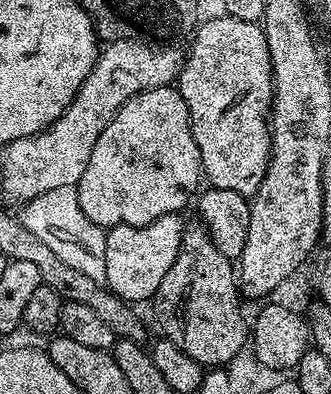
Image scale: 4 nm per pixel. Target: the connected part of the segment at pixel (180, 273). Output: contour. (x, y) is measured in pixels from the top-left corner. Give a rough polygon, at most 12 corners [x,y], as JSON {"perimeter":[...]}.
{"perimeter":[[188,225],[153,299],[204,368],[249,342],[237,266]]}

